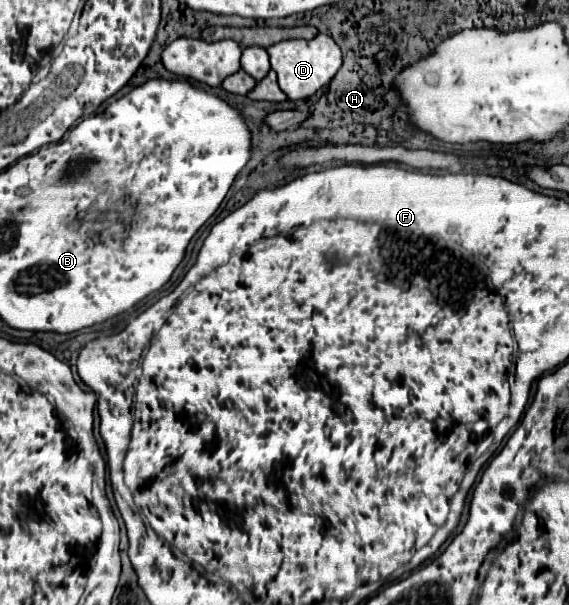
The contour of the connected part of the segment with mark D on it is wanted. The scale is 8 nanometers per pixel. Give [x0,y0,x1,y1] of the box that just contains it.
[267,34,341,100]

